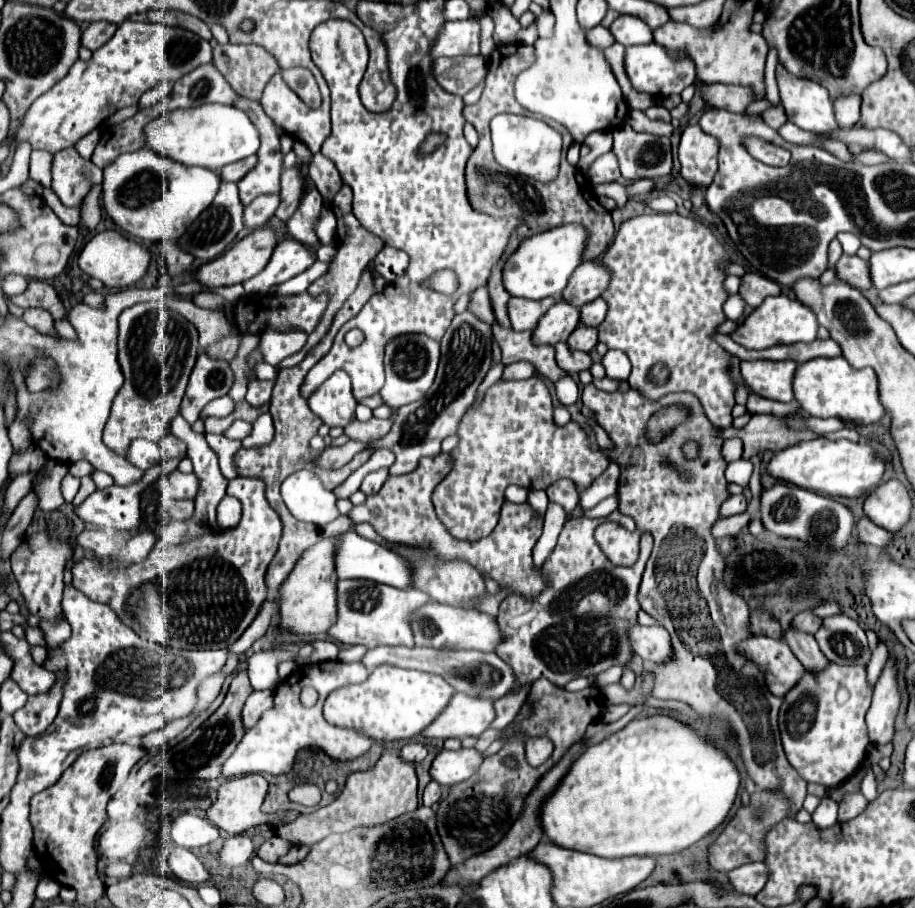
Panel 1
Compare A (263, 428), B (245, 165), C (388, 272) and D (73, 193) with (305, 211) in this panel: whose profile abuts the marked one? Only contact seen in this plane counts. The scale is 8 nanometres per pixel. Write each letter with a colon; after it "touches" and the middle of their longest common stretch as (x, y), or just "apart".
A: apart
B: apart
C: apart
D: apart

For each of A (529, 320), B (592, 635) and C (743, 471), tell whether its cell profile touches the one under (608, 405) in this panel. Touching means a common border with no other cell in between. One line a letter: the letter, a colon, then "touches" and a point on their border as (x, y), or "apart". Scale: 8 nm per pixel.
A: apart
B: touches (645, 566)
C: touches (725, 473)

